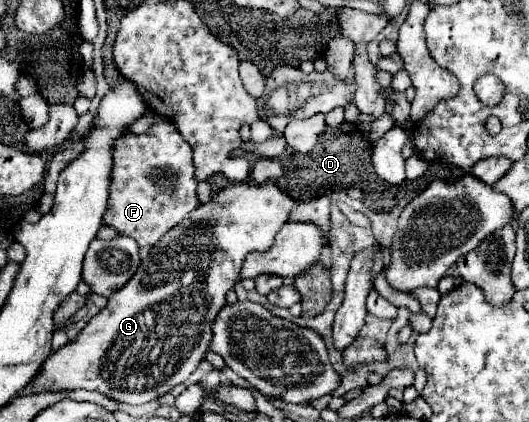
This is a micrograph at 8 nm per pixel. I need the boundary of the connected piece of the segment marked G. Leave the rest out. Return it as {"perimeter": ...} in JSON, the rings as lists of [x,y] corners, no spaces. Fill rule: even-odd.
{"perimeter":[[[270,181],[264,185],[236,183],[216,193],[210,203],[194,209],[150,249],[148,257],[140,263],[140,271],[108,299],[106,307],[86,323],[74,341],[66,343],[44,361],[40,373],[28,383],[24,393],[72,391],[82,387],[100,391],[128,405],[142,405],[162,397],[174,385],[184,383],[212,343],[212,323],[226,303],[226,293],[240,279],[240,267],[246,255],[272,247],[276,233],[288,221],[292,205],[294,201]],[[196,295],[200,295],[206,305],[196,303]]]}

